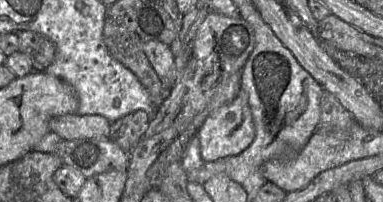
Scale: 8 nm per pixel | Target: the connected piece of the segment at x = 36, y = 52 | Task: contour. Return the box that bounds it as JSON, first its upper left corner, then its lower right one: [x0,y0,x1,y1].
[16,31,56,72]

